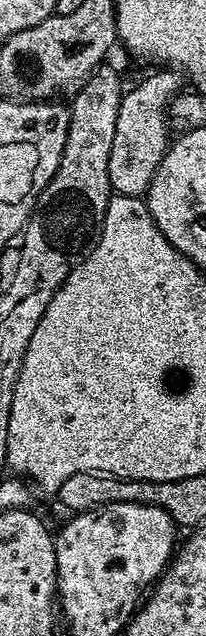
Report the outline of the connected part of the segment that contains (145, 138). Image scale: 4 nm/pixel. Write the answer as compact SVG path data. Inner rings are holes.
M153 73L122 96L114 141L111 141L109 180L118 195L144 196L171 142L167 122L169 104L182 90L182 80L173 73Z

